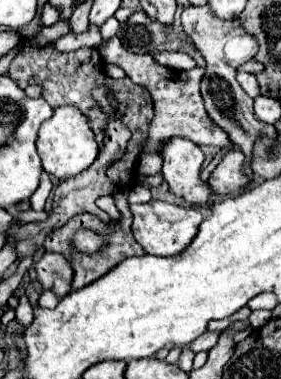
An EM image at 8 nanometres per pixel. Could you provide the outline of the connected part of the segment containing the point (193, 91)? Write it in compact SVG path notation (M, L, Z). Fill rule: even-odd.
M118 37L110 39L106 47L99 49L102 61L105 64L114 64L122 67L126 71L126 75L130 75L130 79L138 85L148 87L152 99L154 99L154 119L150 123L150 139L148 139L148 151L156 151L158 145L162 145L166 139L180 135L186 137L190 141L194 141L196 145L216 145L216 147L228 147L230 139L224 133L224 129L220 129L206 113L204 109L204 101L200 97L200 81L204 75L204 69L196 67L192 71L174 71L168 67L162 67L154 61L152 55L136 55L136 53L128 53L122 43L118 41Z

